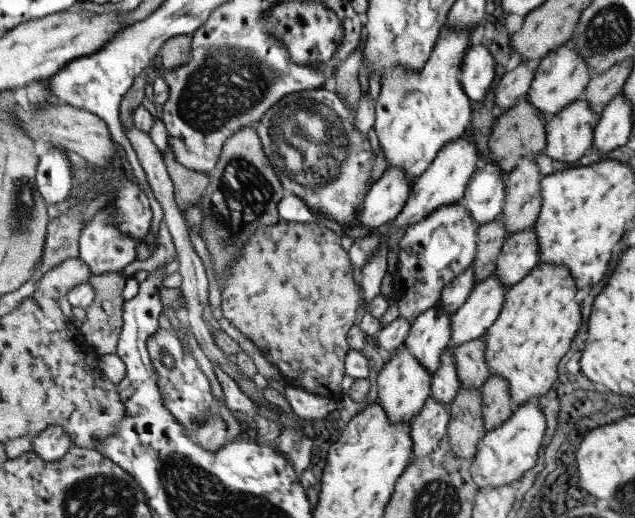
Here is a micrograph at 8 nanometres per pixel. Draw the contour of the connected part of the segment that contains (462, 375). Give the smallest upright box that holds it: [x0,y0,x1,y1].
[453,334,490,389]

